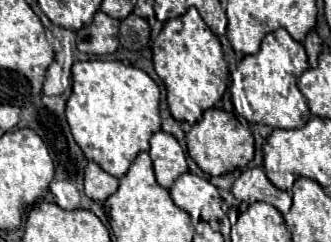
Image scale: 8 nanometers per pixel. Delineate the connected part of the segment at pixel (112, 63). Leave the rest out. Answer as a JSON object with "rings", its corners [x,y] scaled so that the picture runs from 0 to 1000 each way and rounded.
{"rings":[[[356,248],[224,256],[218,397],[199,430],[199,488],[254,645],[344,736],[369,736],[417,628],[453,612],[453,562],[486,533],[477,421],[477,347],[411,273],[381,273]]]}

